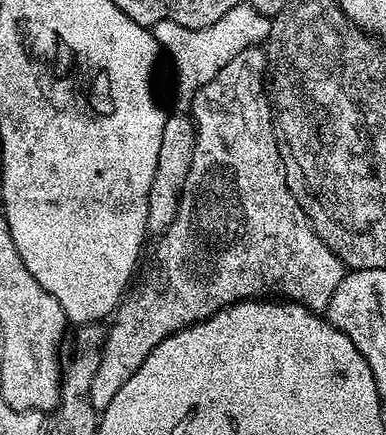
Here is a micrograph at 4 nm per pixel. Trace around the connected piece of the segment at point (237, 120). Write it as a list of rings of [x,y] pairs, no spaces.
[[[254,47],[239,51],[239,55],[235,55],[235,59],[231,59],[231,63],[227,63],[227,67],[223,67],[223,71],[219,71],[219,75],[215,75],[215,79],[211,79],[211,83],[199,87],[199,91],[192,99],[191,108],[193,108],[191,110],[193,124],[197,126],[191,171],[187,171],[187,183],[184,191],[181,192],[181,202],[175,211],[175,219],[171,219],[165,232],[156,238],[157,246],[153,249],[153,266],[150,267],[145,282],[137,290],[134,288],[122,300],[112,318],[112,321],[114,320],[113,326],[111,324],[108,326],[103,351],[99,359],[99,371],[95,371],[95,379],[91,379],[91,391],[89,392],[89,402],[98,411],[105,409],[107,403],[111,403],[111,399],[115,399],[115,391],[119,391],[119,387],[123,387],[123,383],[127,383],[127,379],[131,379],[131,375],[135,375],[135,371],[139,371],[139,363],[143,363],[143,359],[147,359],[147,355],[151,355],[151,351],[155,347],[159,347],[159,343],[163,343],[163,339],[175,335],[180,329],[186,329],[200,321],[206,321],[211,315],[215,315],[219,310],[225,309],[229,305],[240,301],[261,299],[269,294],[276,295],[286,301],[296,301],[299,305],[306,305],[314,313],[324,314],[328,304],[331,303],[331,297],[335,293],[336,287],[339,286],[347,272],[342,261],[331,251],[331,247],[327,247],[327,243],[323,243],[323,239],[319,239],[319,235],[311,227],[303,207],[299,207],[295,195],[291,195],[291,191],[287,187],[287,175],[284,173],[279,177],[279,173],[277,173],[277,171],[285,171],[285,168],[279,155],[277,137],[273,133],[273,110],[267,96],[267,62],[264,48]]]

